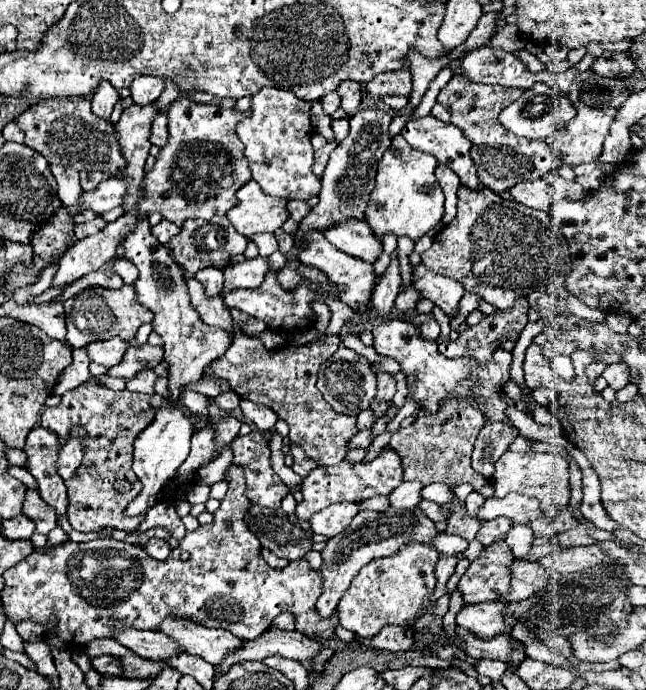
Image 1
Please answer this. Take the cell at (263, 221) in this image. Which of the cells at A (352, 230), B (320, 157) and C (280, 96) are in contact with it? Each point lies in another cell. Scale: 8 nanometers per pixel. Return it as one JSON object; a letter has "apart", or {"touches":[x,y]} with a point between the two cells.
{"A":"apart","B":"apart","C":{"touches":[266,192]}}

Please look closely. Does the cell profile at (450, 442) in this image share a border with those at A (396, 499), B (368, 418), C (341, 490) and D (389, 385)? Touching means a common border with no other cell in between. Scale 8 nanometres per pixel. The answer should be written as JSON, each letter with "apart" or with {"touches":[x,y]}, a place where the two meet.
{"A":{"touches":[414,481]},"B":"apart","C":{"touches":[401,461]},"D":"apart"}

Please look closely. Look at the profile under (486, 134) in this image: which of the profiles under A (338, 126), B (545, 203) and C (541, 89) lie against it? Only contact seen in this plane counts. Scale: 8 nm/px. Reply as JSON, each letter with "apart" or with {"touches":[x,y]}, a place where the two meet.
{"A":"apart","B":{"touches":[521,181]},"C":{"touches":[508,128]}}

